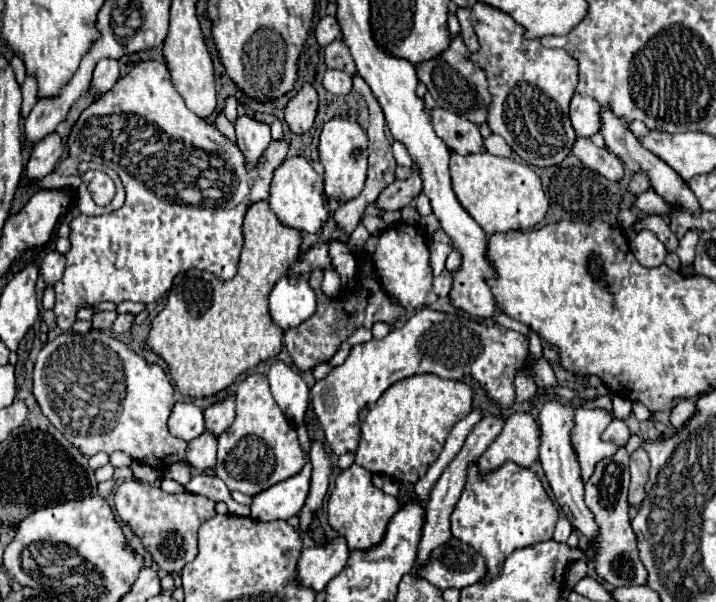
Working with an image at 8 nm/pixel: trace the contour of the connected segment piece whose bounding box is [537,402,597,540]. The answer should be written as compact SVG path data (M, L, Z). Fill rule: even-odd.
M545 402L541 414L539 414L539 432L541 432L541 446L539 446L539 462L545 470L545 476L549 480L549 486L553 488L553 494L561 506L561 510L565 512L565 516L569 518L569 522L581 532L585 534L589 540L595 536L597 532L597 524L593 520L593 514L589 512L589 508L583 502L583 480L581 480L581 472L579 472L579 464L577 464L577 456L571 448L569 442L569 432L573 428L573 406L563 406L559 402Z

